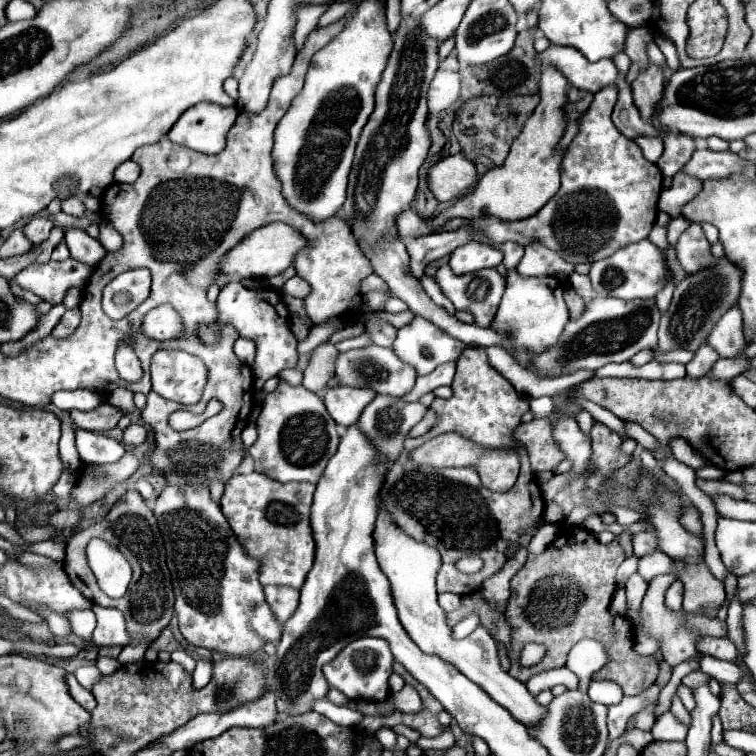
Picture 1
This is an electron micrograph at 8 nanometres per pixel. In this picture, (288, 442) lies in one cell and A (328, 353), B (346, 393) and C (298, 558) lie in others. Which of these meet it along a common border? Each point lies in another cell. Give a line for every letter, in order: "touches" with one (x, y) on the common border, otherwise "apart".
A: touches (309, 389)
B: touches (328, 412)
C: touches (267, 476)

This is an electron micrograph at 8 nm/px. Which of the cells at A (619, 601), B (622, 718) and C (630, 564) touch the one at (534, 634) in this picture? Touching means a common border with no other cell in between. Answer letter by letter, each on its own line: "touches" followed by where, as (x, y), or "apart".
A: touches (610, 604)
B: touches (639, 693)
C: touches (617, 569)

